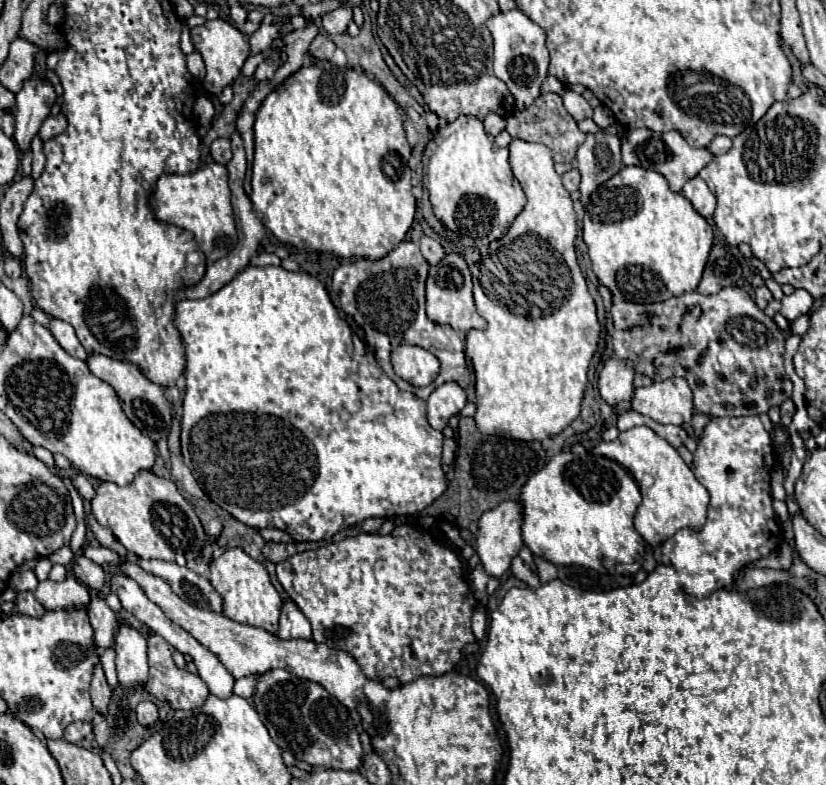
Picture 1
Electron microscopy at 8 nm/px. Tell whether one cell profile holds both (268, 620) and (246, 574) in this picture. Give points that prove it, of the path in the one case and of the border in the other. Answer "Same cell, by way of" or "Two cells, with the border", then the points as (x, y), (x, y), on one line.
Same cell, by way of (260, 610), (255, 595), (253, 581)

